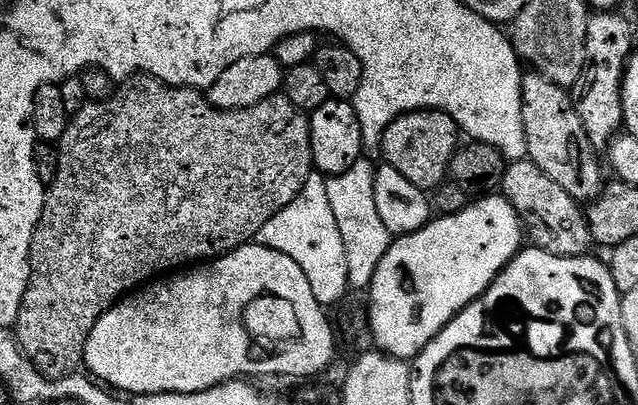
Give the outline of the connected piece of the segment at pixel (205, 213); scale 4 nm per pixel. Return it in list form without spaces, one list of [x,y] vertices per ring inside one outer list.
[[[134,77],[123,82],[115,90],[111,99],[102,103],[87,101],[71,118],[64,137],[56,145],[58,148],[58,172],[48,185],[46,204],[36,233],[32,237],[30,250],[30,284],[24,293],[22,308],[16,324],[16,338],[32,365],[40,369],[49,379],[64,379],[79,370],[86,358],[86,342],[100,317],[108,313],[123,297],[135,289],[149,284],[163,273],[178,273],[195,265],[219,259],[245,243],[257,240],[260,229],[287,207],[300,193],[302,186],[315,170],[310,140],[310,120],[307,112],[300,111],[279,93],[260,101],[255,107],[220,111],[210,103],[201,90],[193,87],[169,87],[159,79]]]

